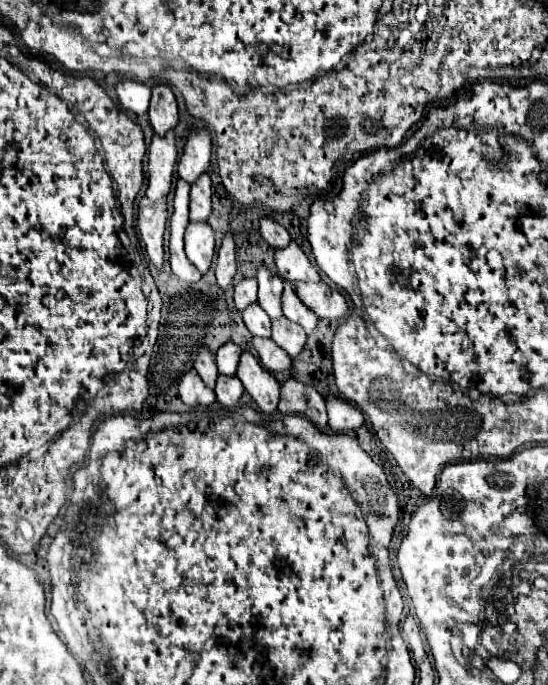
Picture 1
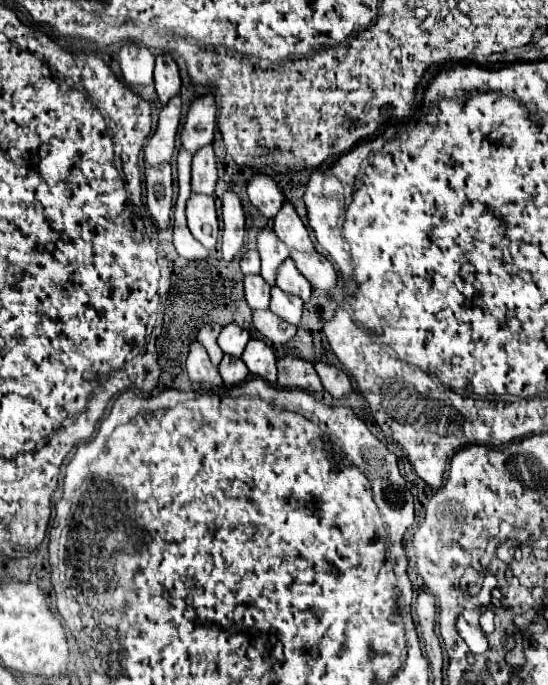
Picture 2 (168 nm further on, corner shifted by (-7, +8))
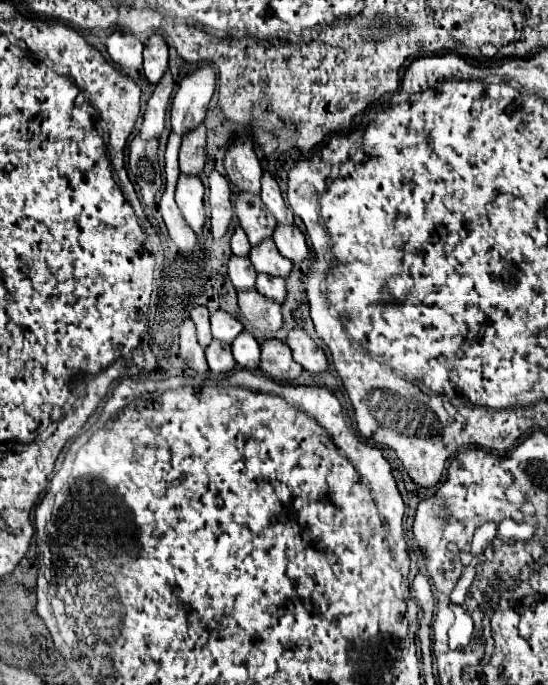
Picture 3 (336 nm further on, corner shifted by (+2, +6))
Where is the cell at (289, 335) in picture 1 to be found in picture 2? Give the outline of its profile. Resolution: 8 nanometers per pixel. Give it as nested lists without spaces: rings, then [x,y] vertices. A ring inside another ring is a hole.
[[[278,287],[272,289],[272,299],[270,299],[270,311],[276,313],[280,319],[284,319],[290,325],[300,325],[302,321],[302,307],[304,303],[298,297],[292,297]]]

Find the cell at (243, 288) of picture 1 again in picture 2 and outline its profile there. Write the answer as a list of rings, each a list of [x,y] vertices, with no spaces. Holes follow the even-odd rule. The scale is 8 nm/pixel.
[[[256,249],[246,251],[242,261],[240,261],[240,269],[244,275],[256,275],[260,273],[260,255],[256,253]]]

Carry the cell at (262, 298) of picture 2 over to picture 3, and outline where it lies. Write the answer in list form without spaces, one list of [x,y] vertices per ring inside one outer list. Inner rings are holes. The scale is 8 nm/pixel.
[[[231,255],[229,259],[229,279],[233,281],[233,285],[237,289],[247,289],[247,287],[255,287],[255,277],[257,271],[251,263],[249,257],[239,257],[239,255]]]

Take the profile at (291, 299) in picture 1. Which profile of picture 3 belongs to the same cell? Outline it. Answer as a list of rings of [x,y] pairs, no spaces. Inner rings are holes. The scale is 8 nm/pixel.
[[[263,239],[261,243],[253,245],[249,251],[251,263],[255,265],[255,269],[259,273],[267,273],[267,275],[279,275],[283,279],[287,279],[293,263],[287,261],[279,249],[275,247],[273,239]]]

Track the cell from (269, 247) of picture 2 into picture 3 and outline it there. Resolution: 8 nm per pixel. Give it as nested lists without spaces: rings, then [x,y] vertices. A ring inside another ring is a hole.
[[[239,191],[235,199],[235,213],[251,243],[259,243],[261,239],[273,235],[277,221],[271,211],[263,205],[259,193]]]

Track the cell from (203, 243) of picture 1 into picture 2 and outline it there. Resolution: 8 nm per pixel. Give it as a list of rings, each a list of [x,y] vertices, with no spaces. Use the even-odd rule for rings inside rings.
[[[192,193],[186,205],[186,217],[190,233],[208,249],[212,251],[218,241],[218,217],[214,209],[214,197],[204,197]]]

